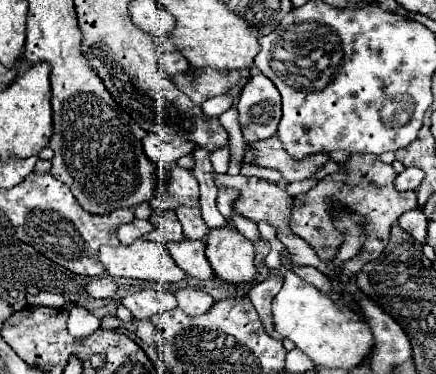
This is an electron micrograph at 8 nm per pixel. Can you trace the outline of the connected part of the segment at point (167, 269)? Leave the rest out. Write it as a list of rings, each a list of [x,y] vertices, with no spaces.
[[[135,240],[131,246],[101,246],[99,260],[105,264],[109,276],[123,276],[123,278],[137,278],[137,280],[149,280],[157,284],[173,284],[187,278],[187,274],[171,260],[167,246],[151,242],[151,240]]]

